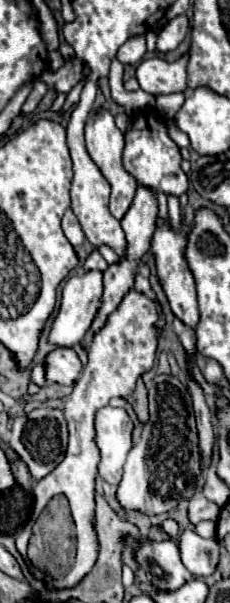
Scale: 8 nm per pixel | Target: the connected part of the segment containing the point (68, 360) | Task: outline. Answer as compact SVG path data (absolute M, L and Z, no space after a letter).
M59 347L45 357L47 379L59 385L73 385L81 375L83 363L71 347Z

